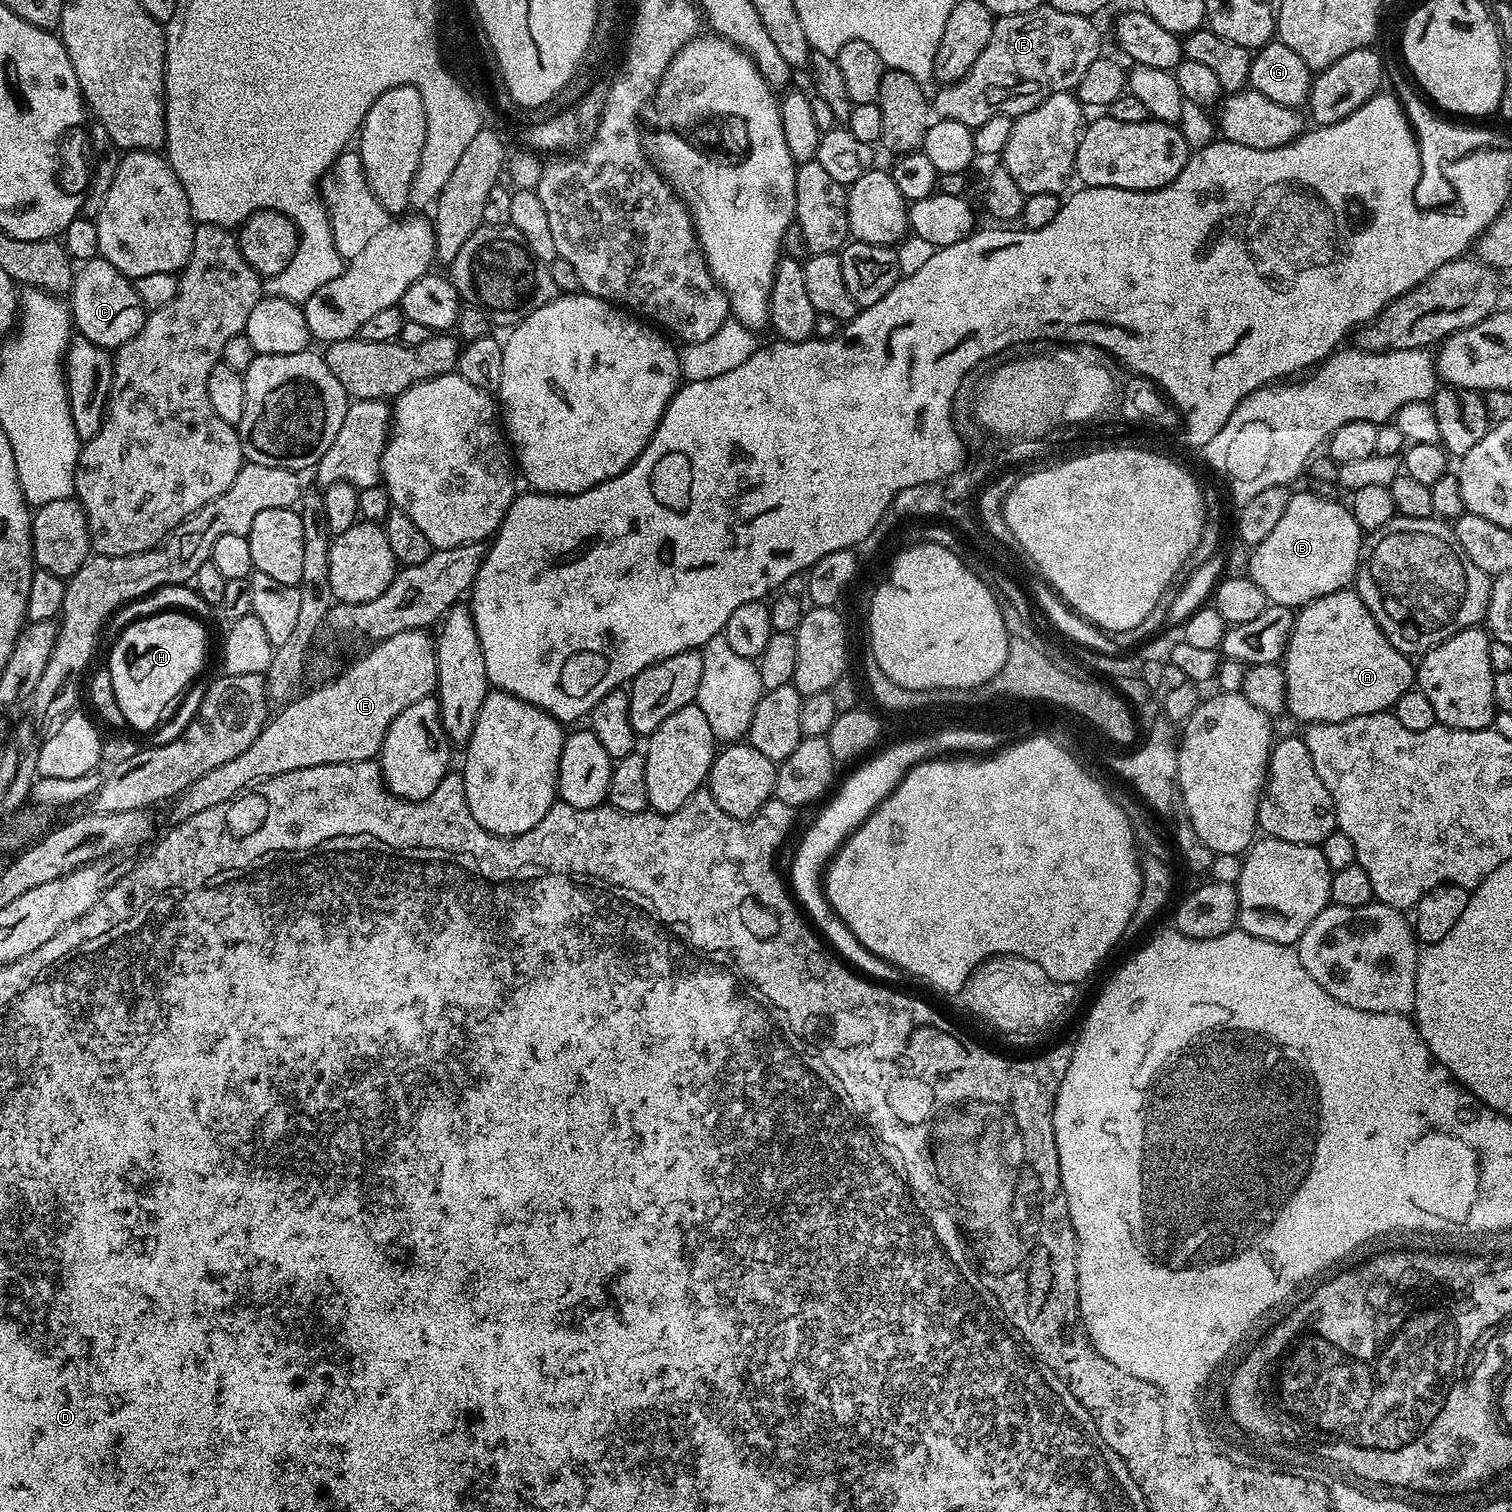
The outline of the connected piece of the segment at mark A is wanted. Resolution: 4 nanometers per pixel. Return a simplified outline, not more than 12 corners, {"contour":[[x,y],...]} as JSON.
{"contour":[[1351,587],[1295,613],[1287,715],[1387,712],[1413,661]]}

